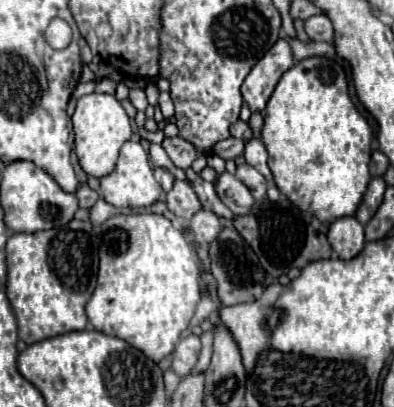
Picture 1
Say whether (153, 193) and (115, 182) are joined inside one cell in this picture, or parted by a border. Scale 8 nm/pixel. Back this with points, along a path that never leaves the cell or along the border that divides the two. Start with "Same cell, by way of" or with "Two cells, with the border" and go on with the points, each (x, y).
Same cell, by way of (149, 198)

